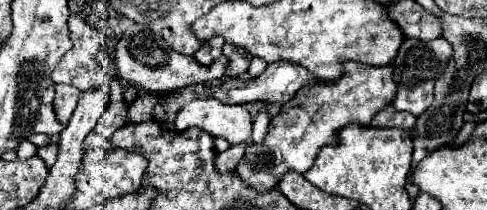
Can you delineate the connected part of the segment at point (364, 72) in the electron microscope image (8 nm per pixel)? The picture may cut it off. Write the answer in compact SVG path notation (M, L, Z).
M341 63L343 75L335 81L315 83L313 87L303 87L289 103L281 107L281 113L271 119L269 133L263 145L251 145L245 157L237 165L239 177L261 191L273 189L281 175L287 171L305 173L313 163L321 147L337 143L337 131L349 123L367 125L371 117L381 111L395 95L393 65L371 67L361 63Z

